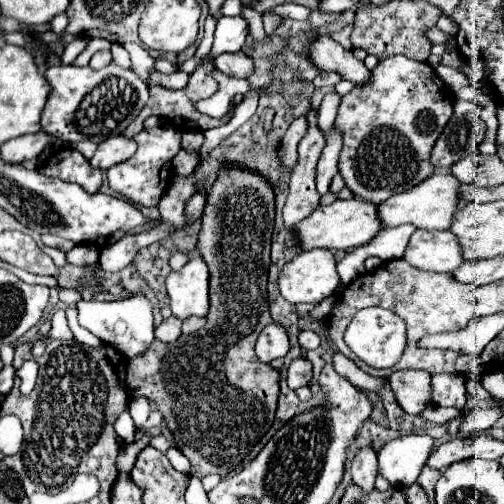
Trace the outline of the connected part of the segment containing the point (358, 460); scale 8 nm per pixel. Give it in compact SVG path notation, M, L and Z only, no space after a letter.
M365 446L355 452L351 462L351 474L353 474L353 482L361 486L365 492L373 490L377 476L377 454L371 446Z

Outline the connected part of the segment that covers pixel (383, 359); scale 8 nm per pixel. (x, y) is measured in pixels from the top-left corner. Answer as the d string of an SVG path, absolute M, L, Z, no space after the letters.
M363 308L353 316L351 324L347 326L345 342L369 366L373 366L373 368L391 368L393 364L397 364L397 360L401 360L401 356L405 352L405 344L407 344L405 322L397 314L393 314L391 310Z

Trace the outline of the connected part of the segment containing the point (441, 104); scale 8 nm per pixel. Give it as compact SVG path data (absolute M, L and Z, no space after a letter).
M391 56L381 60L373 70L367 84L355 86L347 96L341 98L335 126L343 134L343 150L339 156L339 172L345 180L345 186L359 198L379 204L393 194L405 192L425 178L429 178L435 168L429 160L431 148L445 128L447 120L453 114L453 92L443 80L437 78L435 70L429 64L405 58Z

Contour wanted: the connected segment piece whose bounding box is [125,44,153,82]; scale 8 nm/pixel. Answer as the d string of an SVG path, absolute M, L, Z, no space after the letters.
M125 44L127 52L131 54L131 62L133 62L133 70L139 74L139 78L145 82L149 70L153 70L153 58L149 56L149 52L139 46L139 44Z

